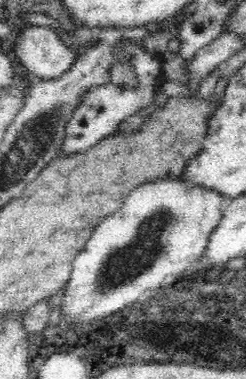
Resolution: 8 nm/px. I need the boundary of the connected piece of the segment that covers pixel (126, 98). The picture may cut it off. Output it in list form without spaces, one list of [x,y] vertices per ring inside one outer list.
[[[134,39],[121,40],[118,44],[114,44],[114,48],[115,52],[113,54],[115,54],[116,61],[130,63],[130,69],[132,69],[134,75],[133,85],[118,86],[114,83],[103,83],[86,93],[82,93],[80,102],[76,104],[76,108],[72,110],[72,114],[70,114],[70,118],[64,126],[64,138],[58,146],[59,150],[54,160],[62,160],[62,158],[68,158],[68,156],[76,156],[76,154],[86,152],[108,134],[112,134],[120,120],[124,120],[126,116],[134,114],[136,110],[140,110],[142,106],[148,106],[152,102],[154,88],[156,88],[158,81],[163,78],[160,58],[150,55],[144,49],[144,42]]]

